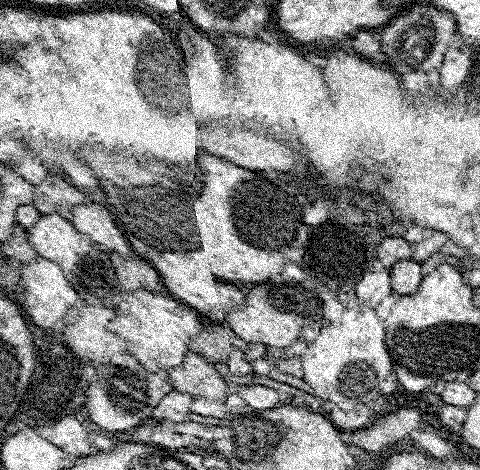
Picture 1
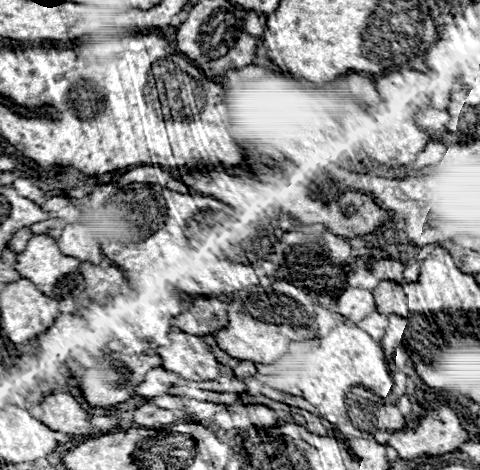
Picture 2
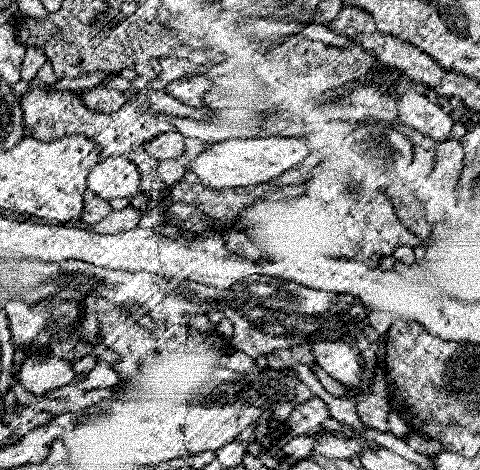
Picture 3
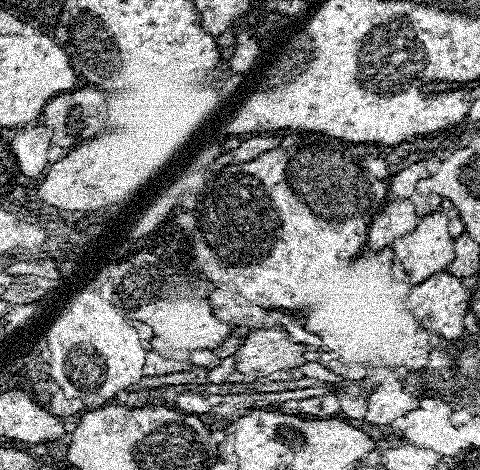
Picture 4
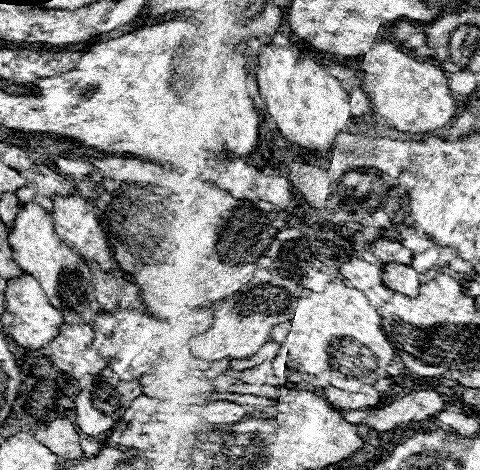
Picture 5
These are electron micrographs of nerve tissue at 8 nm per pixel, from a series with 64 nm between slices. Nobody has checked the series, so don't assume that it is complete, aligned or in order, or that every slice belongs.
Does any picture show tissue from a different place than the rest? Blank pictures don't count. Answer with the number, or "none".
3

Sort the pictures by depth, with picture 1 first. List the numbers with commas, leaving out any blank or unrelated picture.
1, 5, 2, 4

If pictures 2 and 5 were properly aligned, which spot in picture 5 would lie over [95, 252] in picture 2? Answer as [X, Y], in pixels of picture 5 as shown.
[105, 258]

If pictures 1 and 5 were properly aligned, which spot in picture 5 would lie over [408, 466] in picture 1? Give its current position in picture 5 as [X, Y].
[424, 441]

